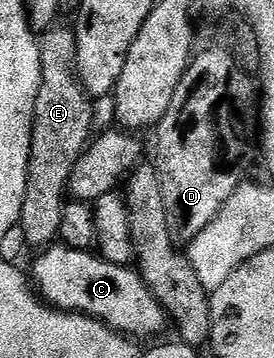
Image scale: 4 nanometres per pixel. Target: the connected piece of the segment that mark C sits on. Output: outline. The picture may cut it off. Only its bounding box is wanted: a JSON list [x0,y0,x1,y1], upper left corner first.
[32,244,168,340]

